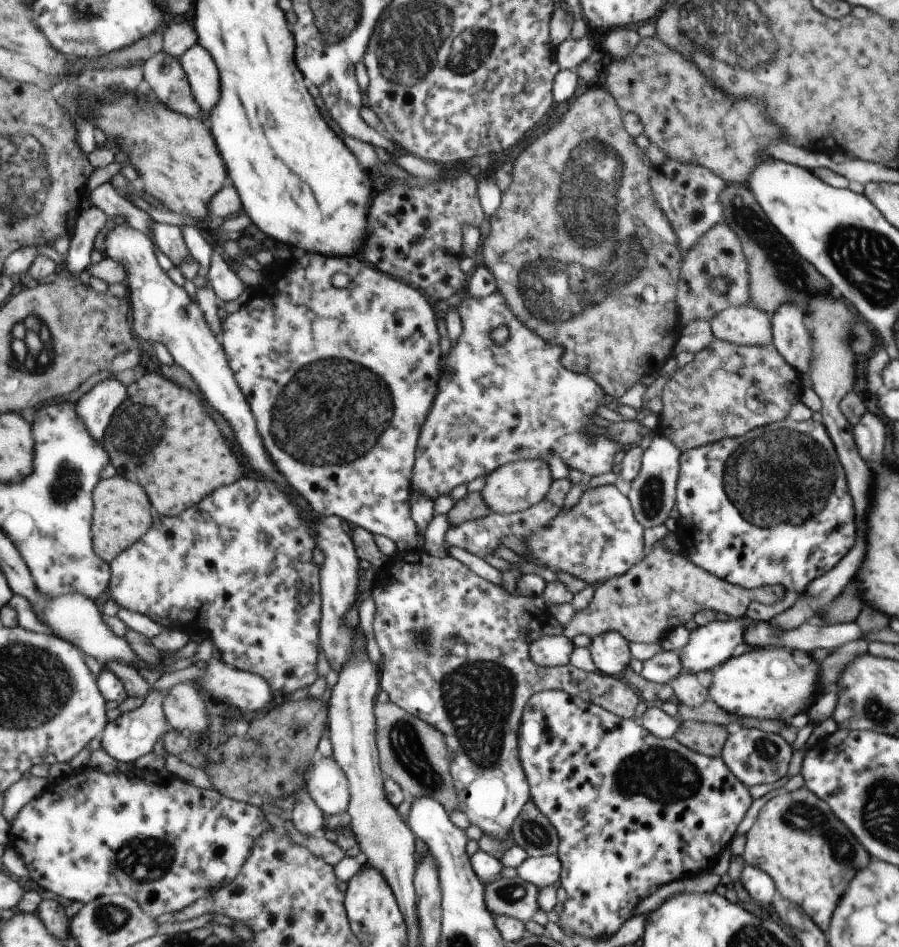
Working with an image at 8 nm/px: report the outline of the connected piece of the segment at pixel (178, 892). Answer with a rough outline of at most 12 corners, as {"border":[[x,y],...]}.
{"border":[[87,767],[11,824],[64,903],[150,917],[228,886],[262,806]]}

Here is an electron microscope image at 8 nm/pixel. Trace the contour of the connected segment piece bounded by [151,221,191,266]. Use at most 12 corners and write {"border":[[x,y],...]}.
{"border":[[153,221],[157,248],[175,266],[191,257],[179,226]]}

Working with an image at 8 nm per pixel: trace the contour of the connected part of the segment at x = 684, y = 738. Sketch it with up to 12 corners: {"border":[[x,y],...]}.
{"border":[[682,721],[672,737],[688,750],[720,757],[727,737],[715,723]]}

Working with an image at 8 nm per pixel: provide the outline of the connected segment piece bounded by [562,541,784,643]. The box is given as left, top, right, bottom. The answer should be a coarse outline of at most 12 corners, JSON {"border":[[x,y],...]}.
{"border":[[658,541],[562,626],[657,643],[701,610],[733,619],[782,587],[745,589]]}

